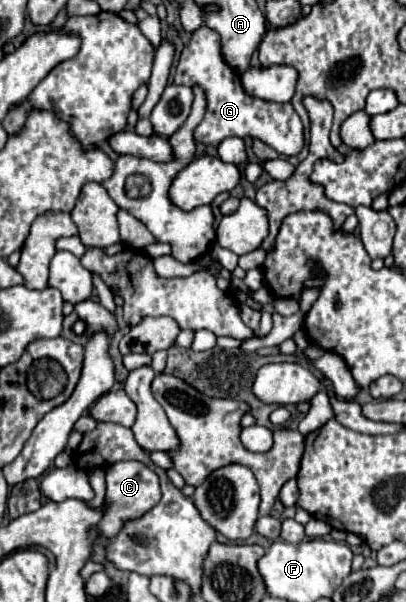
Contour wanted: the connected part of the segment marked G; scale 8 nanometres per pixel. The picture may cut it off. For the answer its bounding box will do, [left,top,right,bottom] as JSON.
[174,26,304,156]

